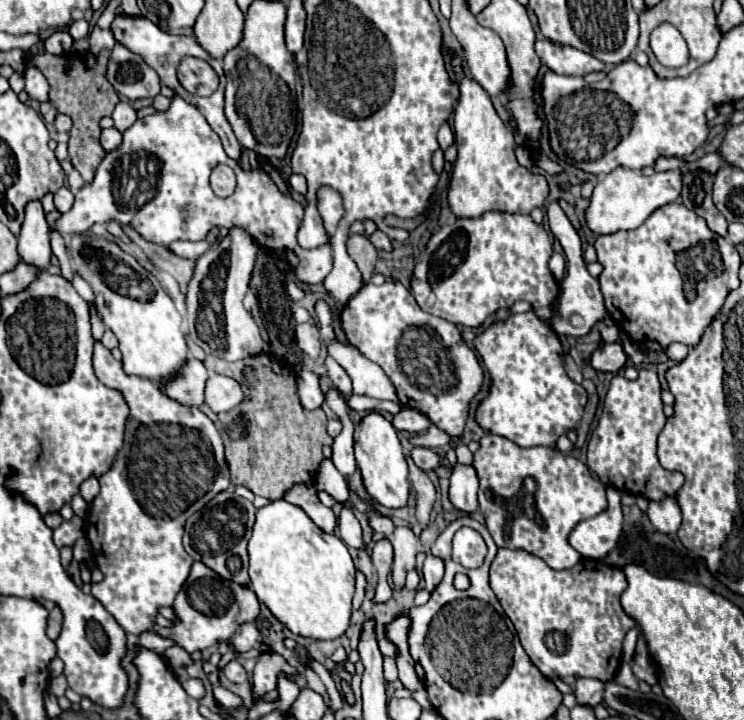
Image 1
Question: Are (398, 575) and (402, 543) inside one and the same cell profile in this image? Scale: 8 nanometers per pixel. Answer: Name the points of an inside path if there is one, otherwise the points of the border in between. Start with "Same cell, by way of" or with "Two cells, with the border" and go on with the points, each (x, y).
Same cell, by way of (402, 559)

